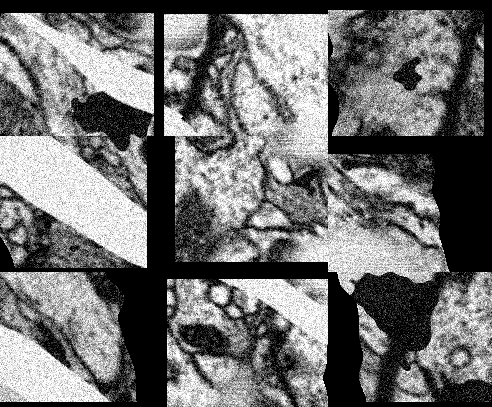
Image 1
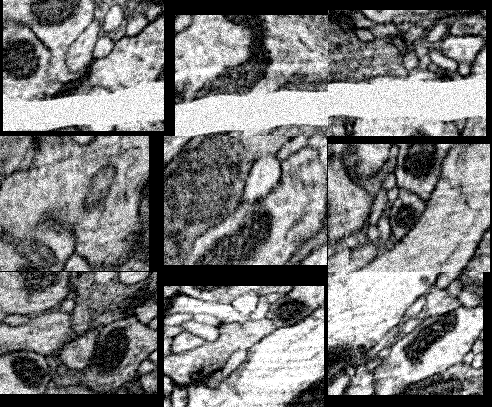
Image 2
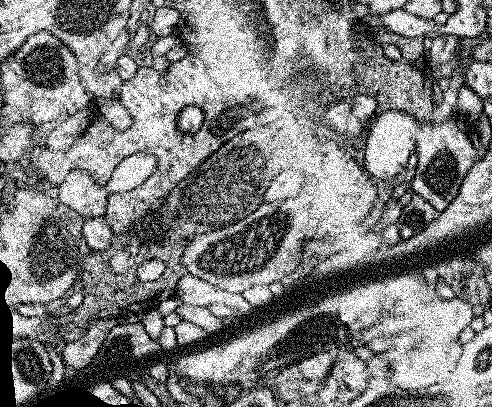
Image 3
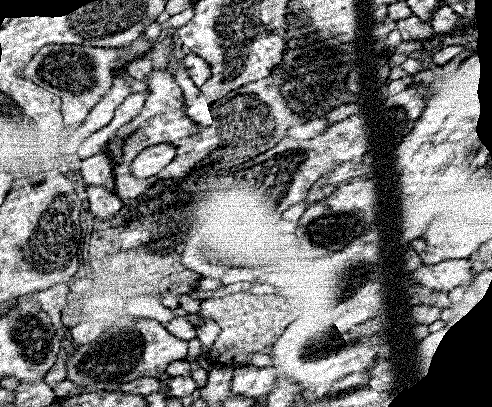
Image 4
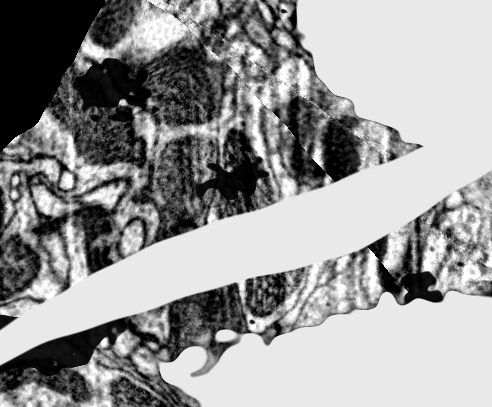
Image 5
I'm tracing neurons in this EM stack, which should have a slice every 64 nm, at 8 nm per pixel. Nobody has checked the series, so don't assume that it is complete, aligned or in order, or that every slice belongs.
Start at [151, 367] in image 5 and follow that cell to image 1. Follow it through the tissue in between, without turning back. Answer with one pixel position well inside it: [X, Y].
[270, 215]

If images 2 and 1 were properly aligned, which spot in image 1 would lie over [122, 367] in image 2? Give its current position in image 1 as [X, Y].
[230, 330]

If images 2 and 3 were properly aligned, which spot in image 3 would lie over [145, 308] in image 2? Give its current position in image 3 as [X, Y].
[152, 313]

